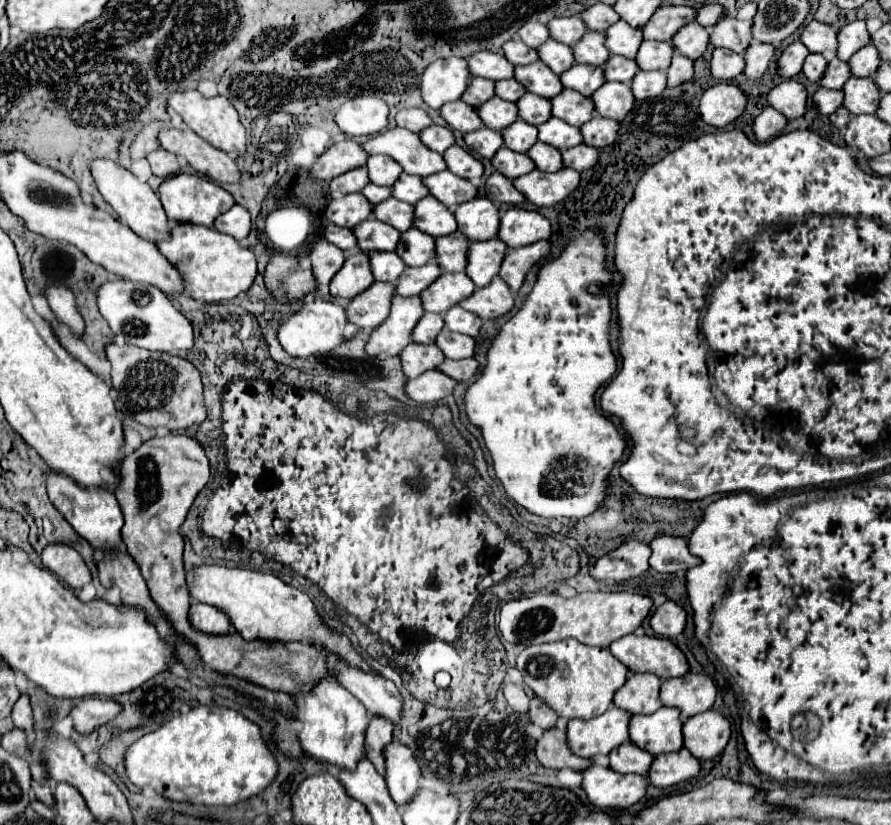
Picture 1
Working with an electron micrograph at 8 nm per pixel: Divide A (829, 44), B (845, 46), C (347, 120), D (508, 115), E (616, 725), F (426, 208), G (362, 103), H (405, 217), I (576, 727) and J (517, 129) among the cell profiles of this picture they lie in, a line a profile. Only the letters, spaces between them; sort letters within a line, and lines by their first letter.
A
B
C G
D
E I
F
H
J

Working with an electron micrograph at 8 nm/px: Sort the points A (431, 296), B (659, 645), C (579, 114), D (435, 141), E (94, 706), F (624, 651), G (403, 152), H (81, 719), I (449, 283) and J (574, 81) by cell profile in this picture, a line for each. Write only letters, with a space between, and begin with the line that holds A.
A I
B F
C
D
E H
G
J

